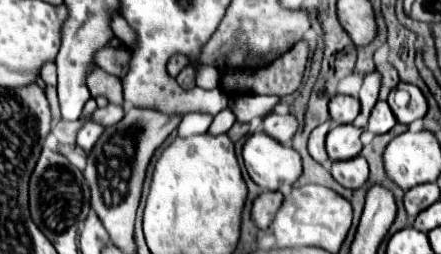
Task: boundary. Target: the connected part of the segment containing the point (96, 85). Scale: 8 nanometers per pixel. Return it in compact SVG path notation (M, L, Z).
M95 67L95 71L91 71L91 75L87 77L87 87L91 89L93 97L103 95L109 103L123 107L123 81L119 77Z

